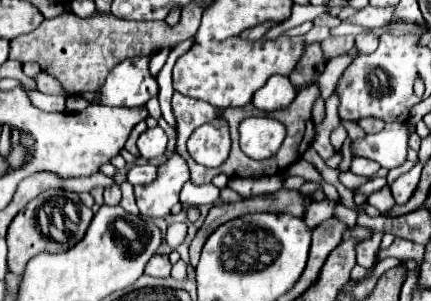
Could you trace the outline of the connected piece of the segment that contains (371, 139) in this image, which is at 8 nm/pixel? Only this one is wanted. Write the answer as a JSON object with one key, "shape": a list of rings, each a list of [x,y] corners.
{"shape":[[[386,123],[380,133],[366,135],[352,145],[352,151],[360,157],[378,161],[386,169],[394,169],[406,163],[408,145],[408,125],[406,123]]]}

